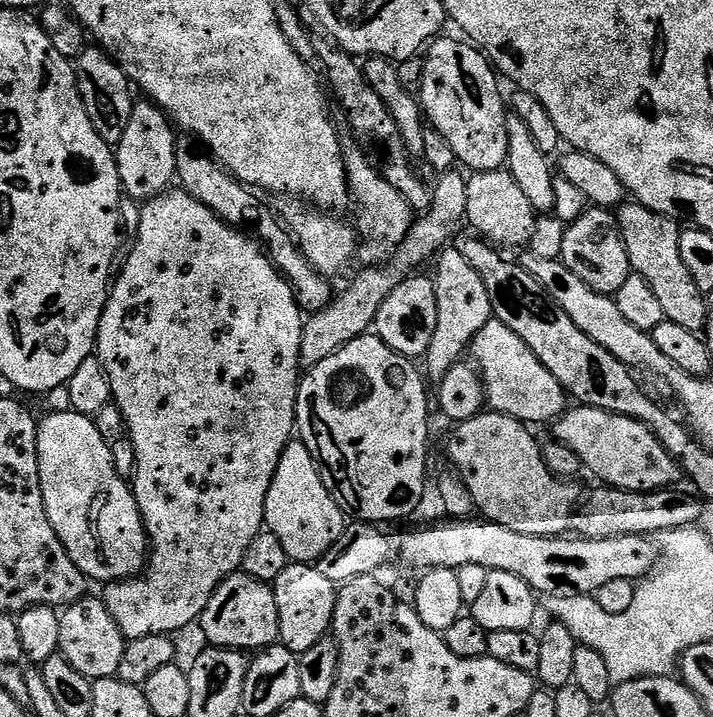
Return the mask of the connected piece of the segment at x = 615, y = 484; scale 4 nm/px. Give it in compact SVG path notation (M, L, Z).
M572 406L551 425L551 435L578 454L581 465L600 479L601 485L627 492L659 492L682 480L680 463L642 422L606 410Z

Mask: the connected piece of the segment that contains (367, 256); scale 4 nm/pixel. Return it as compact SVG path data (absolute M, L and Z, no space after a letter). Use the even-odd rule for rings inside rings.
M361 155L350 156L346 164L349 195L351 199L361 207L358 212L358 235L356 260L364 268L374 268L382 261L385 263L395 252L395 249L404 240L406 234L412 228L414 213L409 203L402 198L398 190L390 186L375 167ZM372 236L372 240L368 240Z

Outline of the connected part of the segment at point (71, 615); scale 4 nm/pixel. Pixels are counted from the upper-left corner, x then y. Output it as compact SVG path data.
M85 598L77 604L69 604L60 612L60 650L59 655L65 656L88 680L101 680L116 675L118 662L122 662L122 650L125 638L122 630L118 630L118 622L106 610L103 599Z

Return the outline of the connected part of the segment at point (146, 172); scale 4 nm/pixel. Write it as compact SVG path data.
M140 98L133 103L130 122L126 122L126 131L122 133L122 142L114 145L123 195L137 202L147 202L156 196L163 196L173 187L177 179L176 135L177 129L168 113L151 100Z

